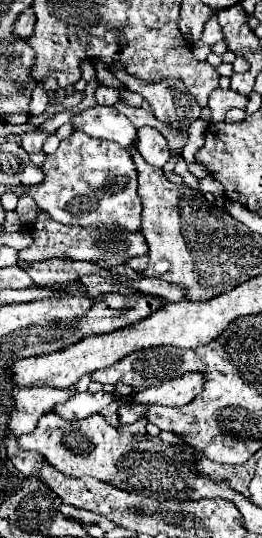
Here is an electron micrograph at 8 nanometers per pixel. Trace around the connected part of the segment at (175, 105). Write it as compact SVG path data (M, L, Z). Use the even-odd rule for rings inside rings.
M114 64L114 76L124 82L126 88L130 88L132 92L144 96L152 106L154 116L162 122L186 128L200 116L198 102L176 78L166 78L160 82L142 82L120 70L120 64Z

